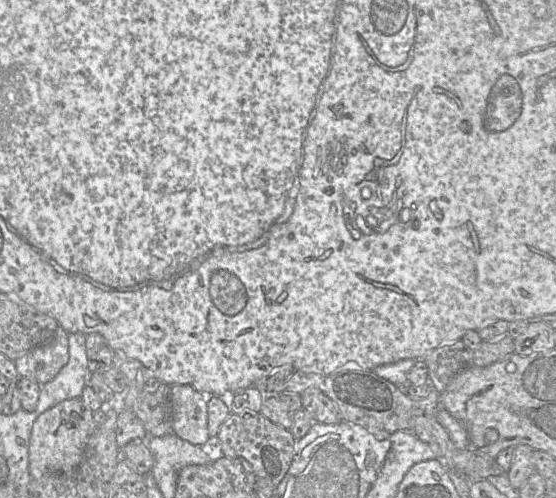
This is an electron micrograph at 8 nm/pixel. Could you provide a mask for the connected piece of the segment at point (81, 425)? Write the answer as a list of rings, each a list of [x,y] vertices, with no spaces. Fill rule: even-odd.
[[[80,397],[64,400],[34,422],[29,441],[29,472],[33,479],[49,474],[73,473],[81,464],[89,438],[96,429],[94,411]]]

